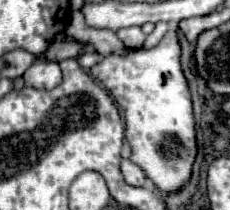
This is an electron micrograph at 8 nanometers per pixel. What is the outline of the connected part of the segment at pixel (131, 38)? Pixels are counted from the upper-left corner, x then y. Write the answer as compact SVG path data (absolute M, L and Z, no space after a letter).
M132 26L132 28L122 28L116 32L118 38L128 46L128 48L142 48L144 40L146 40L146 34L138 28L138 26Z

